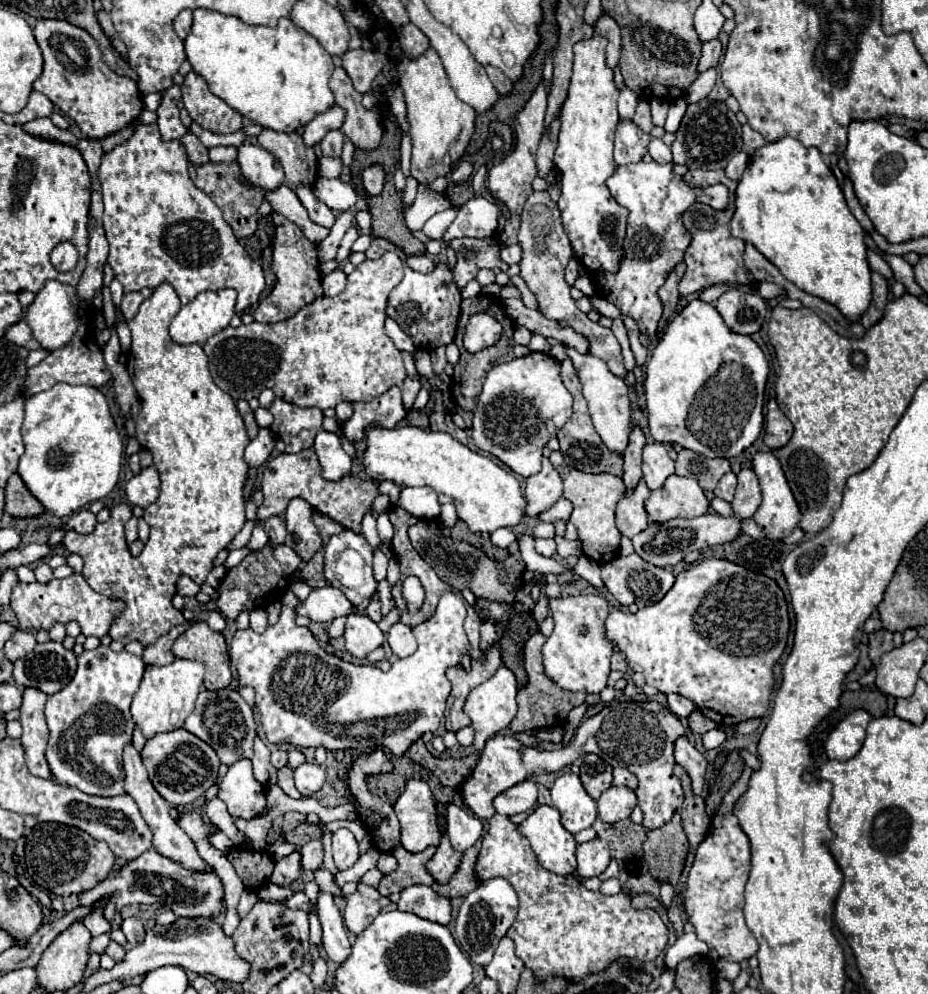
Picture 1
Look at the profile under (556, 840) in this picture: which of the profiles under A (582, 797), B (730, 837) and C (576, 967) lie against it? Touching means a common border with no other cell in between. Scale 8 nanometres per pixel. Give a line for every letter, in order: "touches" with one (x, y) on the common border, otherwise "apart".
A: touches (561, 821)
B: apart
C: touches (536, 856)

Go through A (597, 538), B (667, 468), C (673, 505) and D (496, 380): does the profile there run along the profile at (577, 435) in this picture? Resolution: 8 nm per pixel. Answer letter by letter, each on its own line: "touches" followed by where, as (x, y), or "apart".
A: touches (586, 472)
B: apart
C: apart
D: touches (571, 396)

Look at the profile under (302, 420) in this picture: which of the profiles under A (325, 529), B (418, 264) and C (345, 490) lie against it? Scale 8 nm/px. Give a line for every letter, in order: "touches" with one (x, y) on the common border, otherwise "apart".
A: apart
B: apart
C: touches (298, 451)

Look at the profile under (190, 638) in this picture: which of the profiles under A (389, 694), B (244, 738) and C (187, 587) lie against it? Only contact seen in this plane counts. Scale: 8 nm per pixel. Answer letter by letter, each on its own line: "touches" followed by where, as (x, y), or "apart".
A: touches (229, 656)
B: touches (214, 690)
C: apart

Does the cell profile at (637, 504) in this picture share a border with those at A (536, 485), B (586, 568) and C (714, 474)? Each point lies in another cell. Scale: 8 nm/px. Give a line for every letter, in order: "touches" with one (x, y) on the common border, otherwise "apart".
A: apart
B: apart
C: apart

